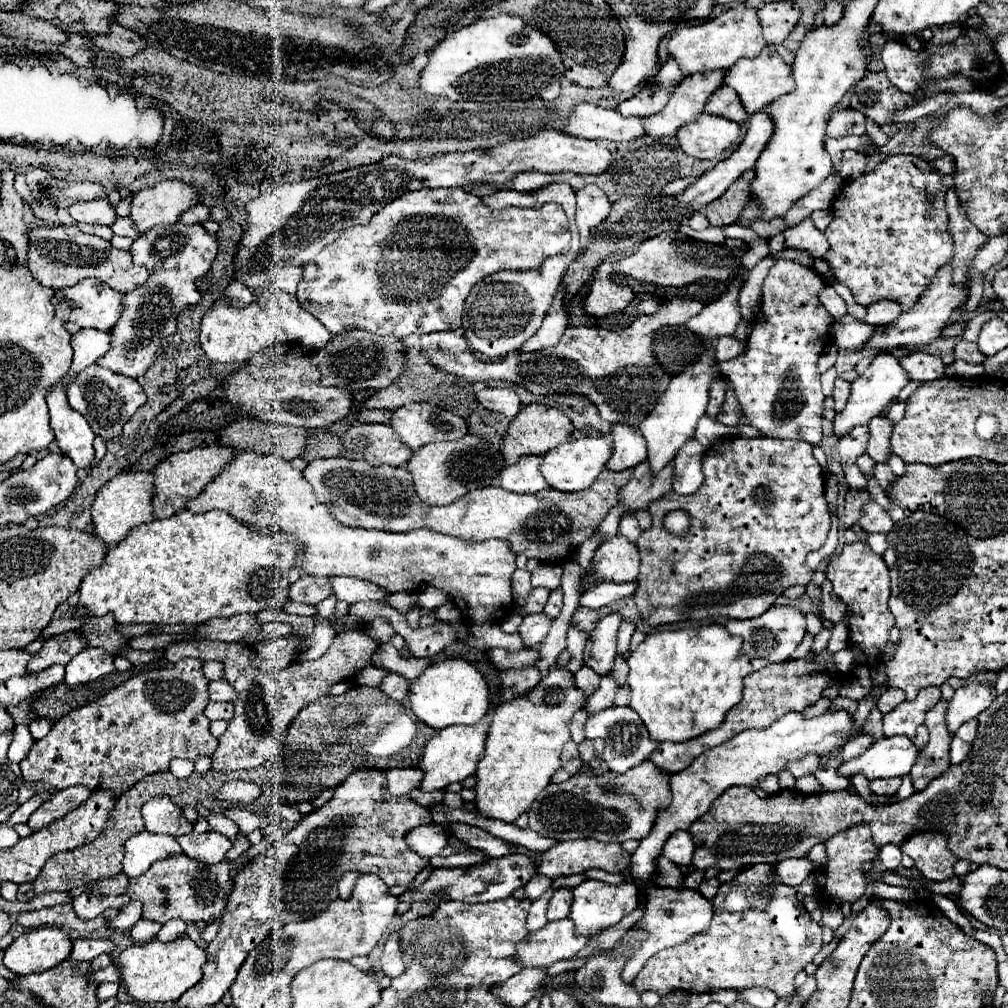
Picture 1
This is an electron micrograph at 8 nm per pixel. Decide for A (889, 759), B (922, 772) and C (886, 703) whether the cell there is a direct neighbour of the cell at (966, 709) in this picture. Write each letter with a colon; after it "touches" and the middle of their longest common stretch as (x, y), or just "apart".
A: apart
B: touches (945, 720)
C: apart

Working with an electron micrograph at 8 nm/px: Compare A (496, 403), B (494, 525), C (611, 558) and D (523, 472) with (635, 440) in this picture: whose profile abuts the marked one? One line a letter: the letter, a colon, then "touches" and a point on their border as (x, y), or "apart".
A: apart
B: touches (617, 471)
C: apart
D: apart

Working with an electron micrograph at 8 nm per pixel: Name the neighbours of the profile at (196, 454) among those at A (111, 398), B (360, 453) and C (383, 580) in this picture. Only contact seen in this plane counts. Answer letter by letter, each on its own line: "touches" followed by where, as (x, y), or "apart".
A: apart
B: apart
C: touches (208, 483)

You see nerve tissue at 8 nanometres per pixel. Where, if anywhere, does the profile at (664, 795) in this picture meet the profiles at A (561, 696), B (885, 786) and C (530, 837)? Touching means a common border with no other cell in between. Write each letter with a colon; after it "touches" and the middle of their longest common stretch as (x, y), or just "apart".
A: touches (538, 795)
B: apart
C: touches (542, 835)

